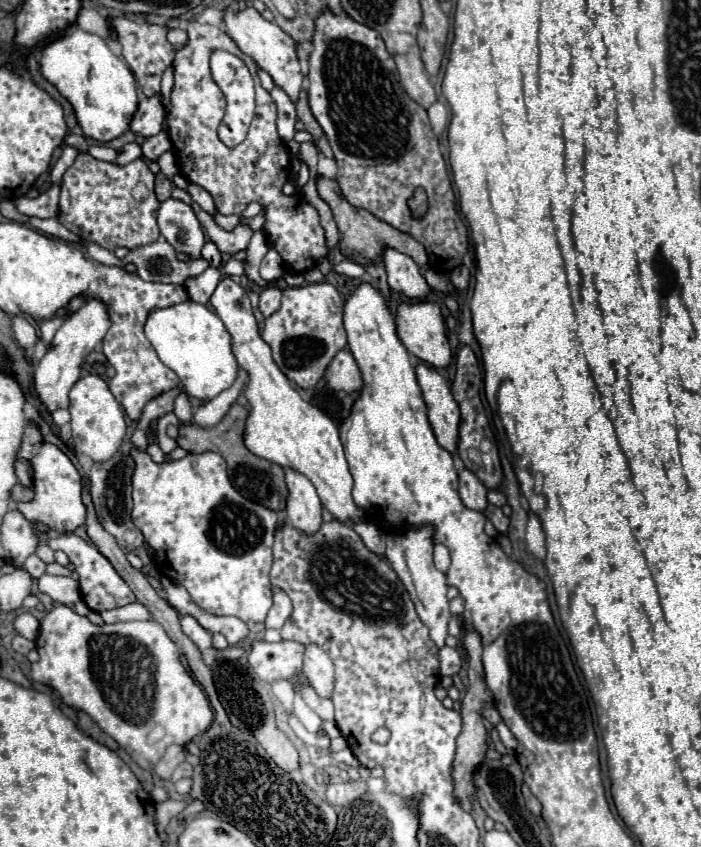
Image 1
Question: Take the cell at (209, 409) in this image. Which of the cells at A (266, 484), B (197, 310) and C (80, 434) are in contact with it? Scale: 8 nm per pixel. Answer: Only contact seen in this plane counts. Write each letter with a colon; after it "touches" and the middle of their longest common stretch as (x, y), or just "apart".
A: touches (213, 425)
B: touches (219, 393)
C: apart

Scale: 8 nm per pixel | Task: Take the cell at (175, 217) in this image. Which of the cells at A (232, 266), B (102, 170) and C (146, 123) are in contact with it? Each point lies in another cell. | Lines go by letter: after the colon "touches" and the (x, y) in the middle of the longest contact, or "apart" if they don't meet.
A: apart
B: touches (156, 220)
C: apart

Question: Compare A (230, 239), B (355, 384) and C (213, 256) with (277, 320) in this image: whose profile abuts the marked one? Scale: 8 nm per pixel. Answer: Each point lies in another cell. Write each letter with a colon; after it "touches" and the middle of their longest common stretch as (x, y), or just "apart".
A: apart
B: touches (330, 362)
C: apart

